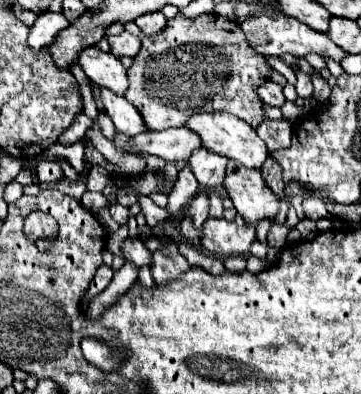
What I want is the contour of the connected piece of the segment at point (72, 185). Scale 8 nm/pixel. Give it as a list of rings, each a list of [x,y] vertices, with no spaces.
[[[84,162],[84,170],[80,172],[78,180],[60,178],[60,180],[50,182],[50,184],[40,184],[40,188],[56,188],[56,190],[60,190],[60,192],[64,192],[64,194],[74,196],[76,200],[80,200],[80,198],[82,198],[82,194],[86,192],[86,180],[88,180],[88,172],[90,172],[90,168],[88,168],[88,164]]]

